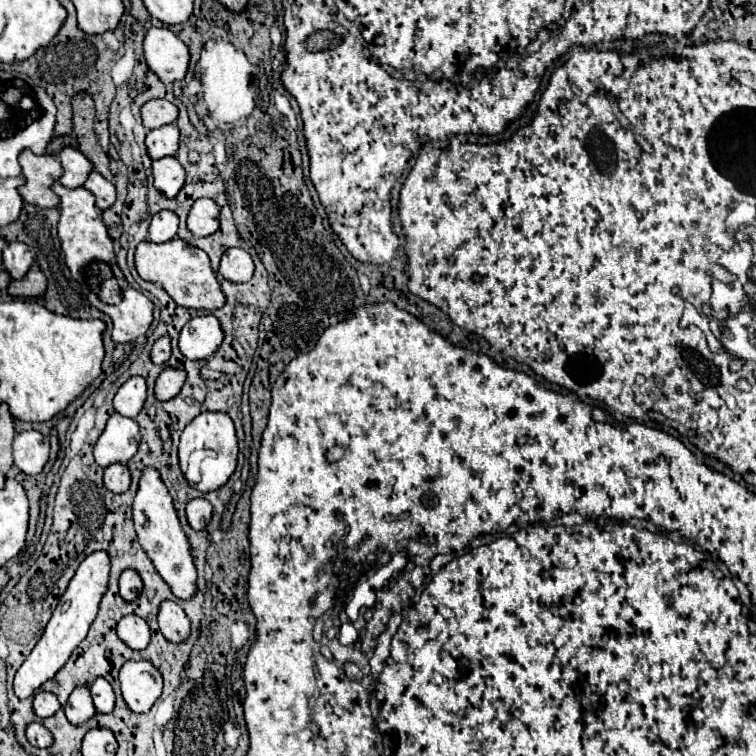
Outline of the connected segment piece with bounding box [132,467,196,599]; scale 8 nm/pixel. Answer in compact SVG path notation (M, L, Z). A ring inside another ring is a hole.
M144 467L136 497L132 501L132 515L134 515L134 529L142 549L146 551L146 555L150 557L162 579L170 585L172 593L178 599L192 597L196 593L196 567L190 555L190 543L180 527L176 509L172 505L172 497L168 495L168 489L164 487L164 481L160 479L156 467Z

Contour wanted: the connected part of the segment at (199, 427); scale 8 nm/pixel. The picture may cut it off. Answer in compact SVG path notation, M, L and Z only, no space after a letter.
M200 413L186 425L186 429L180 435L178 445L180 471L184 473L188 483L202 493L216 491L230 479L230 475L236 469L236 457L238 457L236 431L232 419L226 413Z

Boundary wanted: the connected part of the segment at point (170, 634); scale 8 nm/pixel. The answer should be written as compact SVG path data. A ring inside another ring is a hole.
M164 601L160 603L158 615L156 615L160 633L172 641L172 643L182 643L188 633L190 633L190 621L186 617L186 613L182 611L182 607L174 601Z

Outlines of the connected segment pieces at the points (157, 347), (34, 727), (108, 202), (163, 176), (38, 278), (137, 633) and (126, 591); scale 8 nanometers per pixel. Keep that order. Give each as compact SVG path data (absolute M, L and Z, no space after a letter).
M170 337L156 339L156 343L152 345L152 351L150 351L150 359L156 365L164 365L170 359Z
M30 723L26 727L26 739L30 745L46 749L52 745L52 733L42 723Z
M90 171L88 173L88 179L86 179L86 183L84 183L84 189L88 189L92 195L94 195L94 199L96 199L96 207L98 209L108 209L108 207L112 207L112 203L116 201L116 187L110 183L110 181L106 181L100 173L96 173L96 171Z
M162 157L152 161L152 177L154 177L154 187L164 195L164 197L176 197L176 193L184 185L184 169L174 157Z
M34 265L22 279L10 281L8 295L12 297L40 297L46 291L46 277L44 273Z
M138 615L122 617L116 625L116 633L132 651L146 649L150 643L150 629L148 629L146 621Z
M126 569L126 571L120 575L118 581L120 581L120 583L118 583L118 587L120 587L120 597L122 597L124 601L134 601L134 599L140 595L140 591L142 591L142 579L140 579L140 575L138 575L136 571Z

